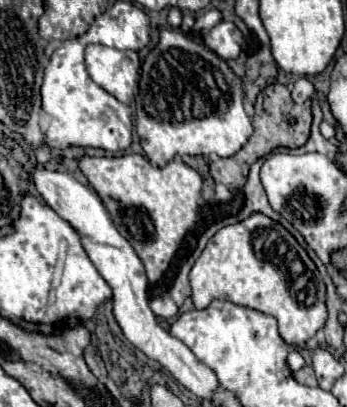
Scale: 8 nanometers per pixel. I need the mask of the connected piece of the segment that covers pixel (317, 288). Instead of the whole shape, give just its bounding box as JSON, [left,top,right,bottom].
[189,214,327,346]

